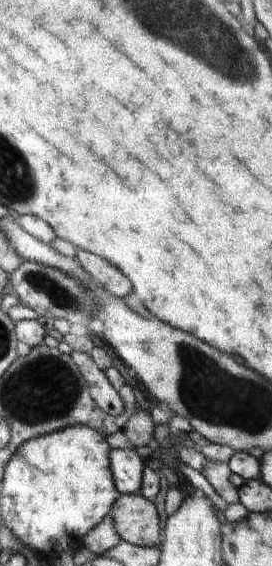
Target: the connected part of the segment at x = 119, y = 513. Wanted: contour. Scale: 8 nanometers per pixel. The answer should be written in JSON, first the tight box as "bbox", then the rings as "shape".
{"bbox":[113,494,161,547],"shape":[[[120,494],[114,503],[113,525],[122,540],[139,547],[159,546],[161,523],[155,505],[146,496]]]}

